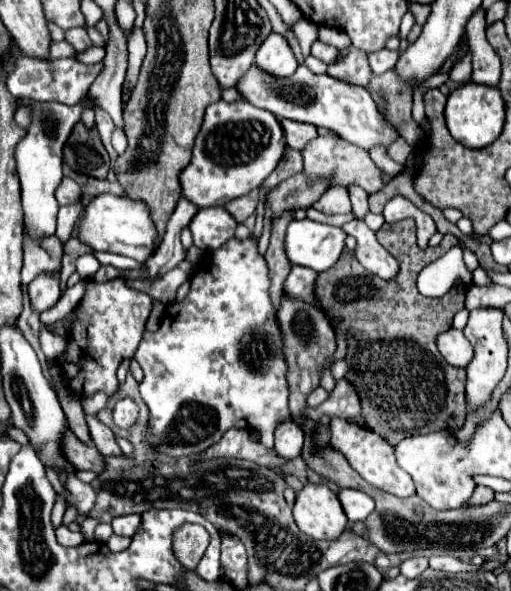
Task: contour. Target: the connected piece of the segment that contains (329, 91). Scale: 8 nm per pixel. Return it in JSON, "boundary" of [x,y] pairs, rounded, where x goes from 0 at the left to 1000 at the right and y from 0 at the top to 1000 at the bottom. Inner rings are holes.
{"boundary":[[[493,110],[493,117],[466,137],[466,154],[481,171],[536,191],[544,201],[571,201],[650,218],[669,235],[705,245],[708,252],[724,252],[732,245],[759,249],[779,232],[767,212],[748,208],[736,174],[728,171],[728,161],[716,147],[681,144],[677,137],[658,137],[646,127],[618,127],[599,110],[587,110],[564,134],[528,130]]]}

